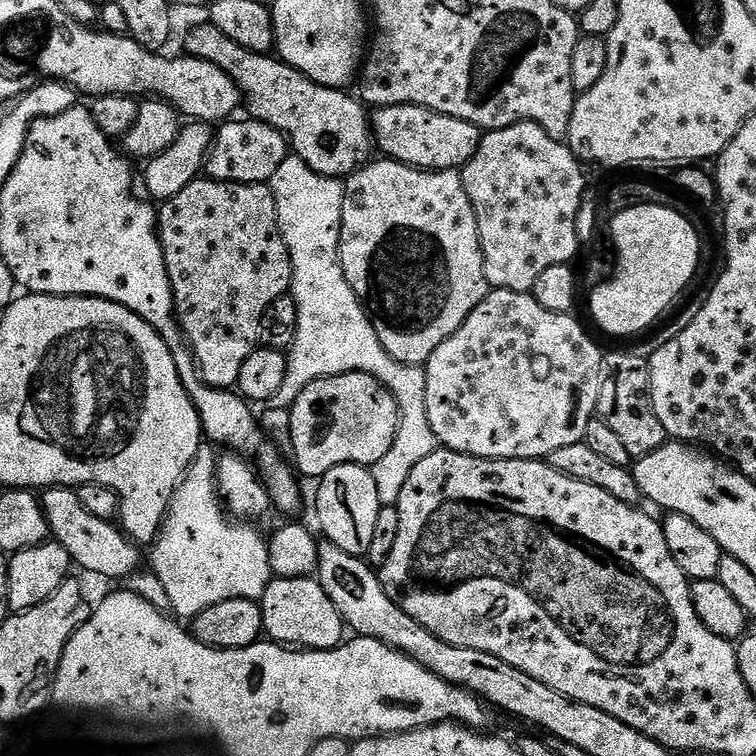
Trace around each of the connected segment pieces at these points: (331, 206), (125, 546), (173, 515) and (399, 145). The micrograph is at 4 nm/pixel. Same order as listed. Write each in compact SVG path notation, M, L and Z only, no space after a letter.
M290 154L286 162L274 170L270 187L280 233L292 259L290 295L298 306L298 334L286 352L286 382L282 382L282 390L278 390L271 400L271 407L291 409L298 394L302 394L310 382L318 382L327 376L365 372L378 378L398 402L400 429L394 438L394 446L390 446L390 454L378 458L370 471L374 486L378 486L381 505L395 506L402 494L402 486L406 486L406 478L410 478L410 470L414 470L422 458L430 458L430 454L438 450L436 435L430 430L430 414L426 414L426 374L421 365L403 364L386 354L364 305L354 294L350 282L346 282L346 274L342 274L343 183L335 176L323 176L310 170L299 156Z
M45 488L40 496L44 508L51 539L62 545L66 554L77 565L96 576L105 576L108 580L123 581L125 576L141 571L141 545L125 534L113 521L94 518L76 497L71 488Z
M202 446L198 450L196 461L188 468L184 481L178 486L172 505L164 515L160 535L156 537L151 549L153 552L150 571L161 580L162 587L166 589L166 595L172 603L171 611L180 618L195 618L202 614L202 610L210 610L210 606L218 602L230 602L230 598L246 598L258 602L274 579L266 536L251 523L241 522L229 515L221 501L216 487L218 456L211 450L213 451L208 446Z
M386 106L371 113L370 123L375 147L381 157L409 164L423 172L454 172L464 169L474 158L480 145L482 130L474 122L438 114L426 106Z

